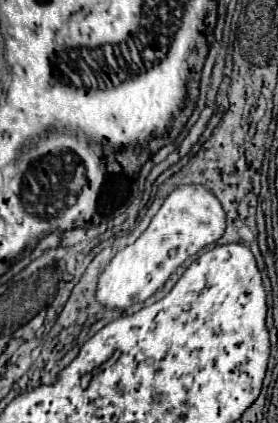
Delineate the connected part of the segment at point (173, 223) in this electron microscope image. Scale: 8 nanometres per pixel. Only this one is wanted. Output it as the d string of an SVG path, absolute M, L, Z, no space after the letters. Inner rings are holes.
M178 185L152 217L148 229L106 265L98 281L98 301L118 309L146 301L152 293L164 287L178 265L206 245L216 243L224 235L224 229L226 213L212 191L204 185Z

